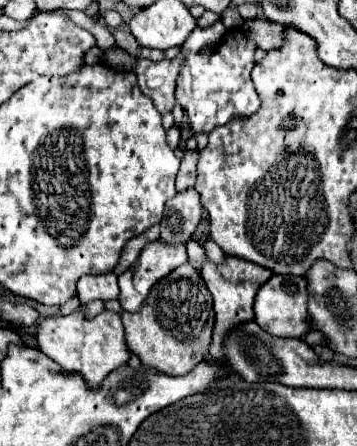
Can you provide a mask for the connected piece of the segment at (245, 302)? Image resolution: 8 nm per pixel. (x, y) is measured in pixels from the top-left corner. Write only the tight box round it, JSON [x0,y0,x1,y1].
[201,255,273,359]

